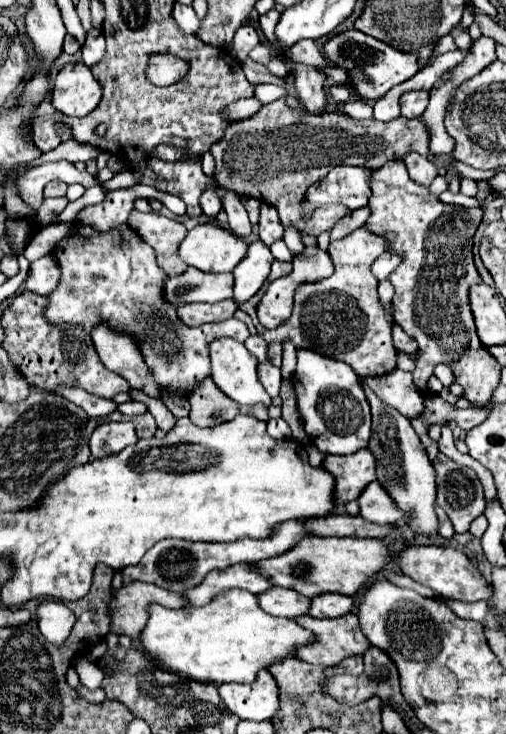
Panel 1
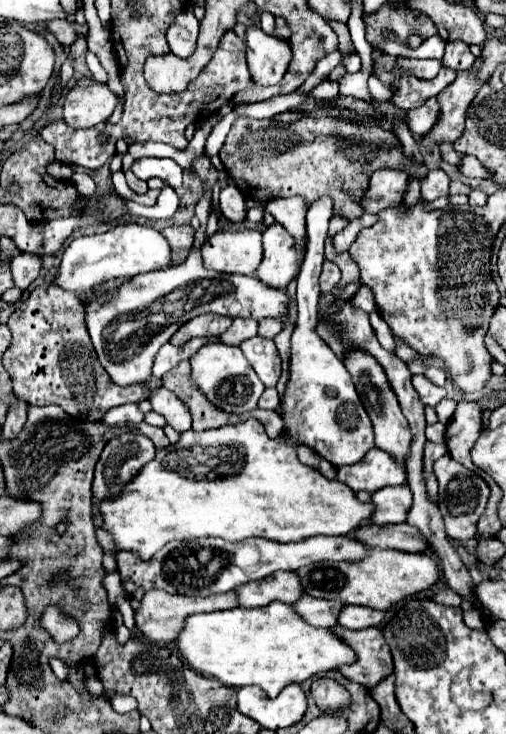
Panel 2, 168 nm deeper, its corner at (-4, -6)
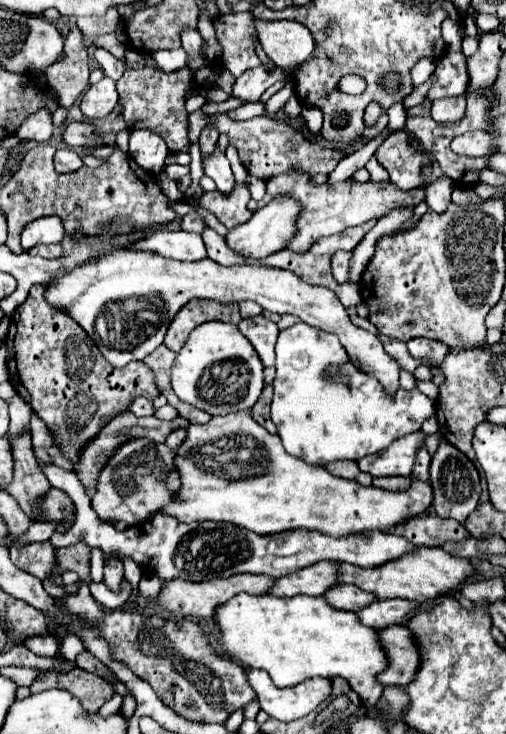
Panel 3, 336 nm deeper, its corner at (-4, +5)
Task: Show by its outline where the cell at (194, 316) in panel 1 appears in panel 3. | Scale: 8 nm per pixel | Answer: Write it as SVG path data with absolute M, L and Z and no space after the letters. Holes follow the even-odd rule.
M192 300L192 304L186 304L186 308L182 308L182 312L178 312L178 316L172 320L164 344L174 350L180 352L180 348L186 344L190 332L204 324L204 322L230 322L230 324L238 324L240 316L238 316L238 304L218 304L214 300Z

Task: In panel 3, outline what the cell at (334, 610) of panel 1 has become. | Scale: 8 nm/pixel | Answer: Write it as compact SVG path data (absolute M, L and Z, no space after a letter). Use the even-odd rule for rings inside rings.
M388 598L388 600L374 600L372 604L360 608L356 616L364 626L380 630L390 624L404 624L414 608L416 604L410 600Z

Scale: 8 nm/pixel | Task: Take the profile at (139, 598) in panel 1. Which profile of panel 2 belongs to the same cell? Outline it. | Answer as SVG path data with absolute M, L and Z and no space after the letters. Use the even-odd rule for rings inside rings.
M154 589L148 591L142 601L140 601L140 609L136 611L136 627L142 631L142 635L154 643L172 643L178 633L184 627L186 617L194 615L194 613L204 613L204 611L218 611L218 609L234 609L238 607L238 597L236 591L228 591L222 595L208 595L208 597L188 597L188 595L170 595L166 591Z

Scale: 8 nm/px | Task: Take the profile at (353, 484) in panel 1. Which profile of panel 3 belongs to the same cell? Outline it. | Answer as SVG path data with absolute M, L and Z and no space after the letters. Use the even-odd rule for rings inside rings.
M424 432L400 436L382 452L370 454L356 464L362 472L368 472L372 476L410 476L414 452L418 450L420 442L424 442Z

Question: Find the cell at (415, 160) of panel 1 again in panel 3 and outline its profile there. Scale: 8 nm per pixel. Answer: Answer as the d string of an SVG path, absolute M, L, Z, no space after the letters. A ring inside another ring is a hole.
M442 174L438 180L434 180L432 184L426 186L426 202L430 206L430 210L434 212L444 212L446 204L450 202L450 194L452 194L454 182Z

